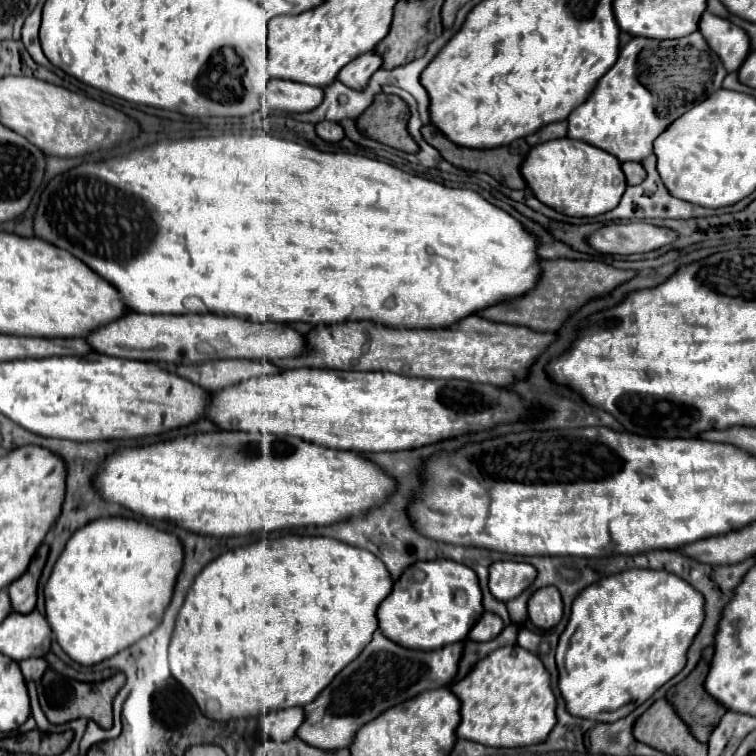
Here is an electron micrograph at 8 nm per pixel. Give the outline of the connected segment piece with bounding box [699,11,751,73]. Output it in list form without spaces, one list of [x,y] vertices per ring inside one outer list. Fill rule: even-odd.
[[[709,11],[703,13],[699,21],[699,31],[709,43],[709,47],[721,57],[725,69],[729,73],[737,71],[751,49],[747,33],[731,21],[721,19]]]

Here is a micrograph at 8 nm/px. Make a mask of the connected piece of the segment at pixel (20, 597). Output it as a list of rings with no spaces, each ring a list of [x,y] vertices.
[[[43,543],[35,557],[31,559],[27,571],[9,585],[9,597],[11,597],[11,605],[13,605],[13,611],[17,613],[29,613],[35,609],[35,601],[37,601],[37,581],[41,577],[41,569],[47,561],[47,553],[49,553],[49,547]]]

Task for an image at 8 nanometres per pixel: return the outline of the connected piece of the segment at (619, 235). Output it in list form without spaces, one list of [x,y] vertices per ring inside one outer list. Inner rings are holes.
[[[611,223],[587,237],[587,243],[609,255],[631,255],[659,249],[675,239],[675,231],[649,223]]]

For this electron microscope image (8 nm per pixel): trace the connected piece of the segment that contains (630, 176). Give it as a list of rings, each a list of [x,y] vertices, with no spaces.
[[[633,161],[623,163],[621,169],[623,169],[625,177],[627,177],[627,185],[639,185],[639,183],[643,183],[643,179],[647,175],[645,169],[641,167],[641,163],[633,163]]]

